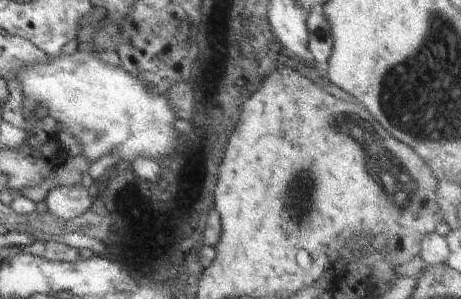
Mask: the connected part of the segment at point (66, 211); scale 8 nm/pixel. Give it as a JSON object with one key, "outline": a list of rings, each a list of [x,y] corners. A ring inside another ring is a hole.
{"outline":[[[82,184],[75,187],[55,186],[44,200],[47,213],[63,221],[80,217],[93,208],[93,201]]]}

